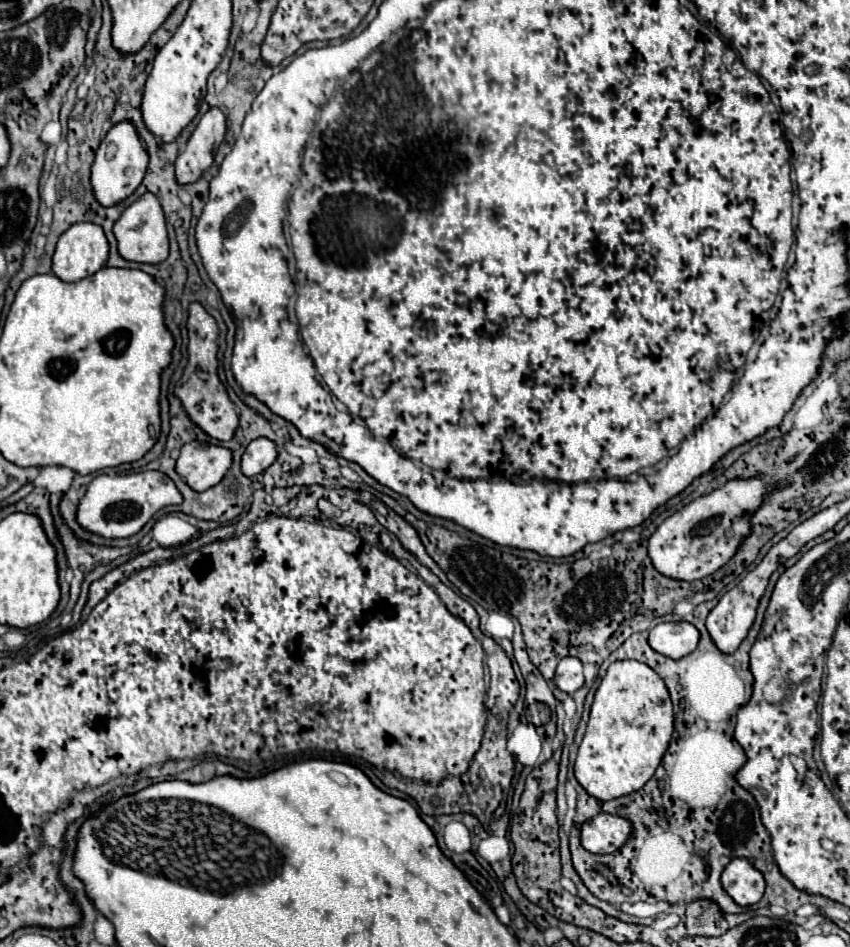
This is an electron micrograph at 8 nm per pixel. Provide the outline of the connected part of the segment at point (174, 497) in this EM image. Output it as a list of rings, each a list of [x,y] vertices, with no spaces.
[[[142,471],[134,475],[116,475],[116,477],[98,475],[96,479],[90,483],[86,495],[78,503],[76,521],[80,523],[82,529],[106,539],[132,537],[150,521],[150,517],[158,509],[182,503],[182,495],[172,483],[172,479],[160,471]]]

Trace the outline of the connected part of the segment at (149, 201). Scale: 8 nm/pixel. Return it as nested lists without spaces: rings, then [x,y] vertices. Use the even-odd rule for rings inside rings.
[[[146,193],[134,201],[114,223],[114,237],[118,241],[118,253],[122,259],[138,263],[162,263],[168,257],[168,231],[158,199],[152,193]]]

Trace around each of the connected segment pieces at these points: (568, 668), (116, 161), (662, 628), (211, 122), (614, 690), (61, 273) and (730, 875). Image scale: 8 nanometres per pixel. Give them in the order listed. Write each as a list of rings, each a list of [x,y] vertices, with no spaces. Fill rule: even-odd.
[[[564,657],[558,663],[554,681],[558,685],[560,691],[564,693],[574,693],[576,689],[580,689],[584,685],[584,673],[582,673],[582,661],[576,657]]]
[[[126,121],[114,125],[108,131],[108,135],[102,139],[102,143],[96,151],[94,163],[92,163],[90,183],[92,183],[92,191],[94,191],[94,197],[98,199],[98,203],[104,207],[114,207],[114,205],[122,203],[126,197],[130,197],[142,183],[146,165],[148,165],[148,153],[140,145],[134,125],[126,123]]]
[[[658,623],[648,637],[650,647],[654,651],[670,657],[670,659],[682,659],[690,655],[698,645],[698,629],[690,623]]]
[[[218,107],[208,109],[192,137],[188,139],[186,149],[176,159],[176,179],[178,185],[196,183],[202,173],[212,165],[214,151],[220,147],[226,133],[226,117]]]
[[[614,661],[596,689],[574,775],[600,801],[630,795],[646,785],[666,753],[674,729],[672,701],[664,681],[640,661]]]
[[[74,223],[56,243],[52,273],[66,283],[76,283],[102,269],[106,259],[108,241],[102,227],[96,223]]]
[[[736,857],[722,871],[722,887],[740,907],[754,905],[764,895],[764,879],[748,859]]]

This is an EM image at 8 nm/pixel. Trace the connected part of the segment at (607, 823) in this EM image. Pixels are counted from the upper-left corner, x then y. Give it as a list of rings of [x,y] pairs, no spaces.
[[[600,813],[580,827],[582,847],[590,853],[614,853],[630,835],[630,821],[620,815]]]

